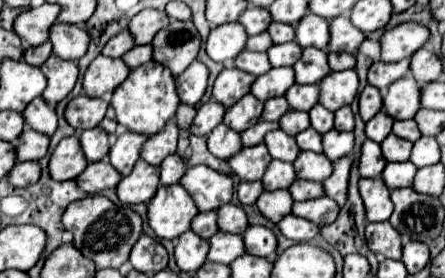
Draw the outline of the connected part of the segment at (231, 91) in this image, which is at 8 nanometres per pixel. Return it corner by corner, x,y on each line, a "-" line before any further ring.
223,69
213,85
213,97
225,105
231,107
233,103
237,103
243,95
249,93
249,87
253,85
257,77
249,75
241,69

